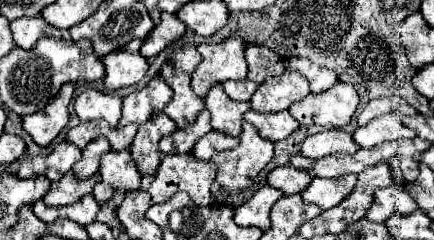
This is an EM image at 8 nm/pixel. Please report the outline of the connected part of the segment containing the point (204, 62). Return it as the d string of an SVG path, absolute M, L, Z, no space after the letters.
M229 37L217 45L197 45L201 63L193 71L191 89L195 95L205 97L211 85L235 79L241 81L247 75L247 63L243 57L245 43L239 37Z

